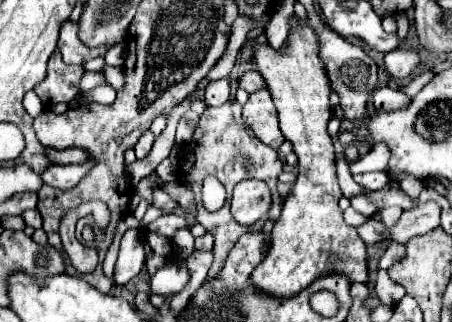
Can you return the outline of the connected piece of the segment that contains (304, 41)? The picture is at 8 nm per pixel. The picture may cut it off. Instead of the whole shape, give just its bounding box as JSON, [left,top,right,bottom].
[252,19,368,297]

